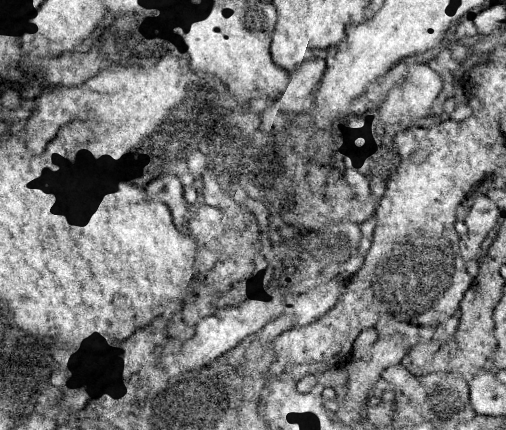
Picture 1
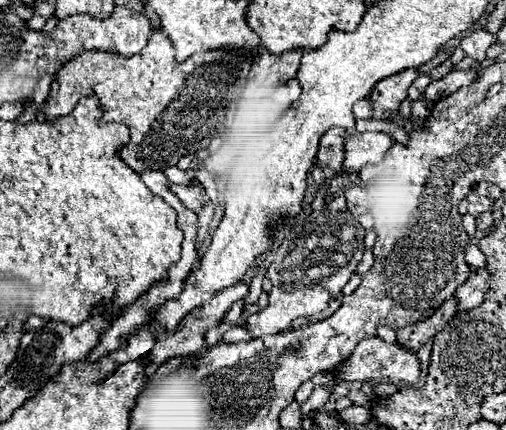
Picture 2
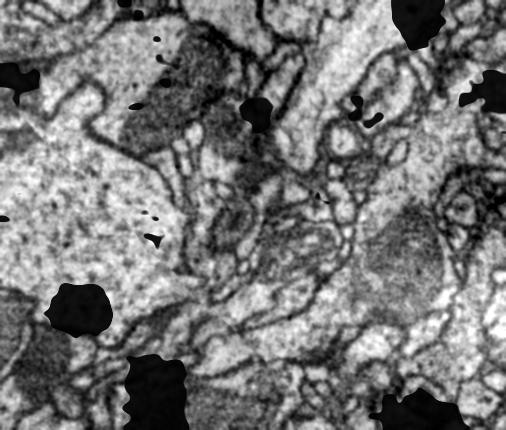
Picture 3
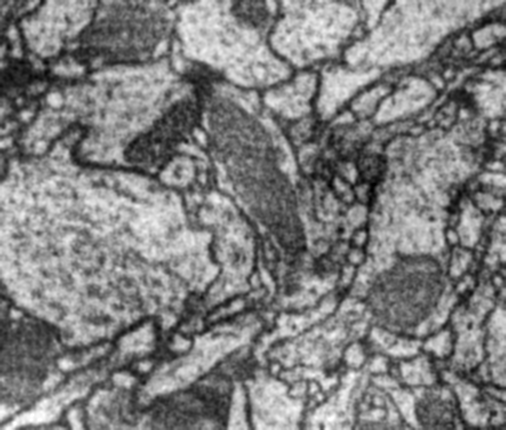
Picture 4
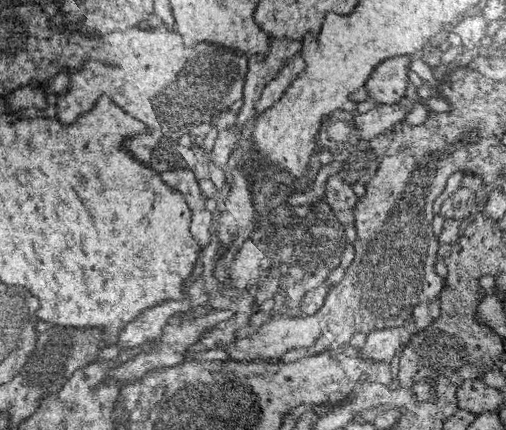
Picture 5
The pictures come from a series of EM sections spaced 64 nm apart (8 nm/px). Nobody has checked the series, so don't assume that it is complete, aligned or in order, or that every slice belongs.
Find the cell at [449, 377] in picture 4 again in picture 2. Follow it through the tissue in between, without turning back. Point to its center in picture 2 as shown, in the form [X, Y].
[498, 408]

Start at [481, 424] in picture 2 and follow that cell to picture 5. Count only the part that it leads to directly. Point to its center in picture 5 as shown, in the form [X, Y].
[455, 428]

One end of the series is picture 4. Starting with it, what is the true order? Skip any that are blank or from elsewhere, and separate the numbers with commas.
4, 1, 3, 5, 2

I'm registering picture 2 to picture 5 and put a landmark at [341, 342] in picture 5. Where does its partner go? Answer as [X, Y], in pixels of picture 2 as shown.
[364, 339]

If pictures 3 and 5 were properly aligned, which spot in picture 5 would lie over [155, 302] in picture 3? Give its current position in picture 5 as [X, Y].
[145, 305]

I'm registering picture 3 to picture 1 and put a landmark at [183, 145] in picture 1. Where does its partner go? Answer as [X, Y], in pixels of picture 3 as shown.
[178, 111]

